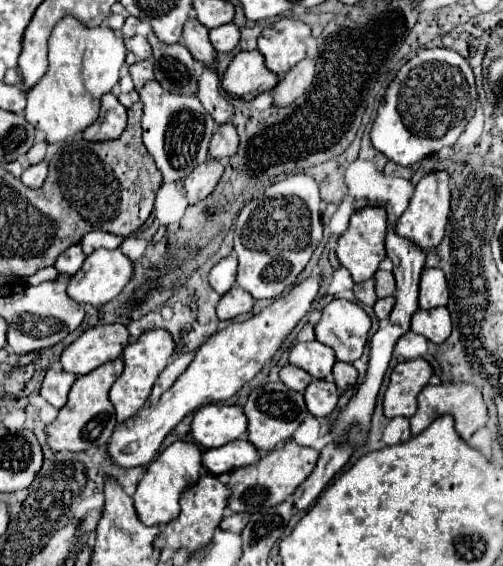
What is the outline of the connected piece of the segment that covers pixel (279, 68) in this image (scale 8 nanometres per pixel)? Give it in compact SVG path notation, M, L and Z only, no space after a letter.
M281 19L273 23L271 27L263 29L263 33L259 35L259 51L265 57L267 69L271 69L277 75L283 75L287 69L295 67L305 57L305 39L309 35L311 35L309 25L305 25L303 21L295 21L295 19Z

